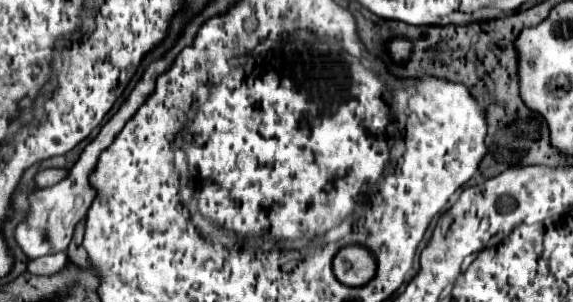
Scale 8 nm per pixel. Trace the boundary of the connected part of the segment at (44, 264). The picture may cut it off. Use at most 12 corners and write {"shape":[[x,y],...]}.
{"shape":[[67,253],[29,261],[31,275],[55,275],[67,263]]}

